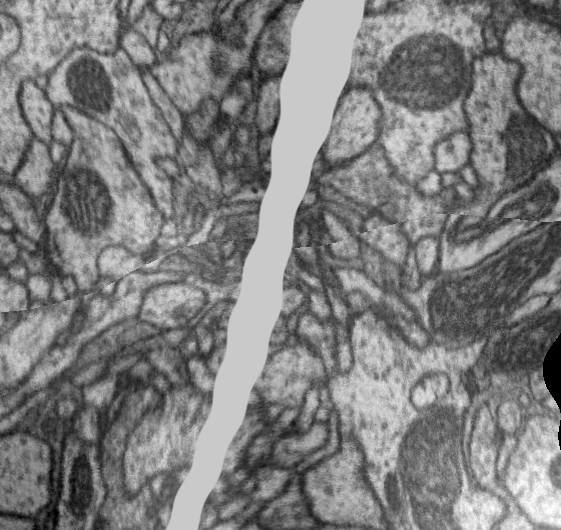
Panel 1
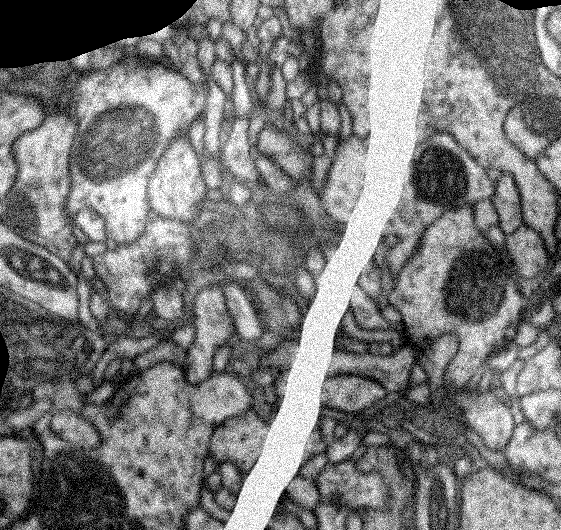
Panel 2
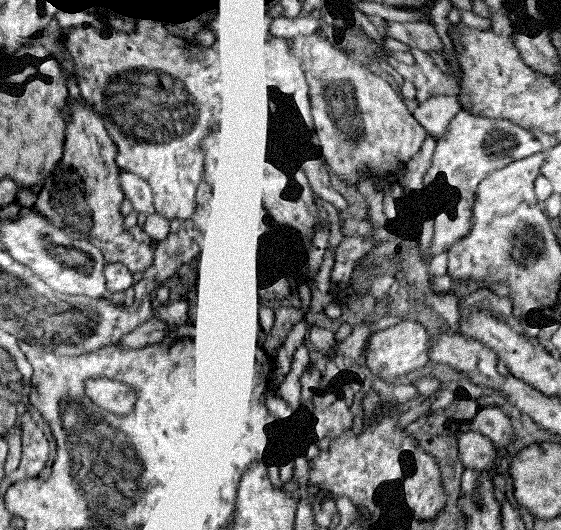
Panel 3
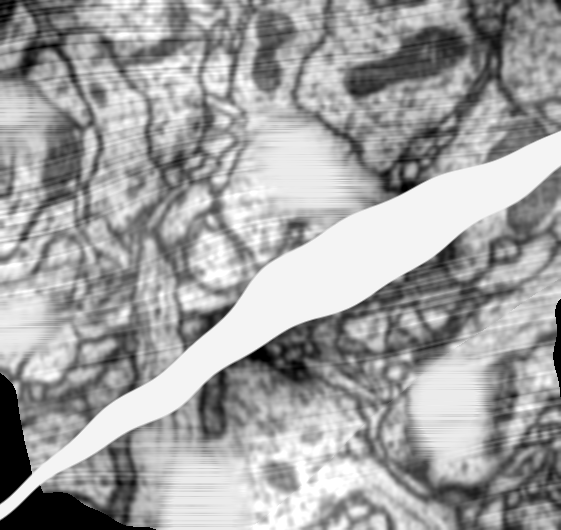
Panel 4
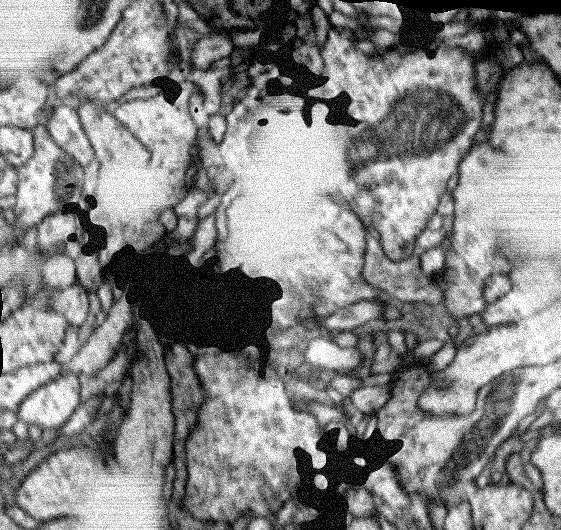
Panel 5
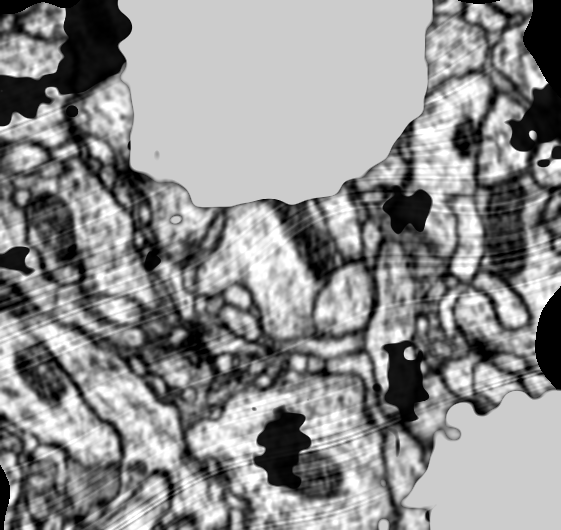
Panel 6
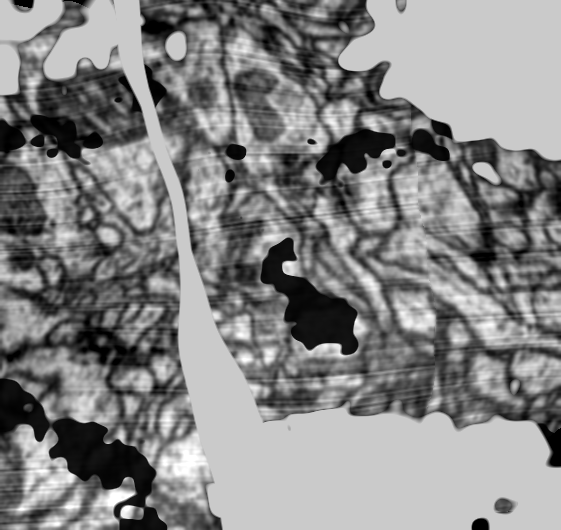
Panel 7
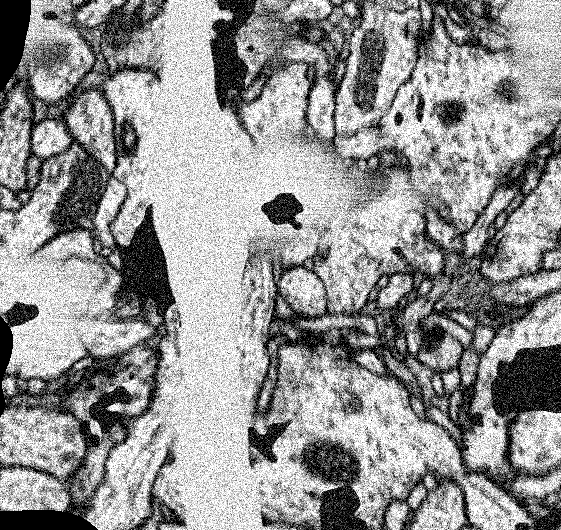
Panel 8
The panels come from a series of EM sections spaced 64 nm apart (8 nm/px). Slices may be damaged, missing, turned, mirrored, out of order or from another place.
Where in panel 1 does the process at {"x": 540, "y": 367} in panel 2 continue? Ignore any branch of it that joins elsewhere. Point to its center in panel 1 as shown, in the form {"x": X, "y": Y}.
{"x": 3, "y": 303}

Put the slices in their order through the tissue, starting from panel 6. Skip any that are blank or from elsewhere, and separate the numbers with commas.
6, 8, 4, 5, 7, 3, 1, 2

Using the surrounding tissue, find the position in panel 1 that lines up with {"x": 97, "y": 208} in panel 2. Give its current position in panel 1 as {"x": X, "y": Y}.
{"x": 441, "y": 135}

